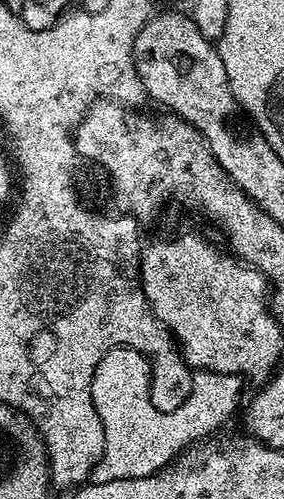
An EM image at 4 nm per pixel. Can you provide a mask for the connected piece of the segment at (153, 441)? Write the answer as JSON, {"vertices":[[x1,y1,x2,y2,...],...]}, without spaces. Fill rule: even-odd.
{"vertices":[[129,346,106,352,92,377,92,403,104,429,104,454,90,475,91,481,157,474,181,452,215,435,212,433,235,412,240,402,240,382,235,374,195,371,190,396,186,396,184,403,174,412,158,412,152,392,152,364,146,355]]}

